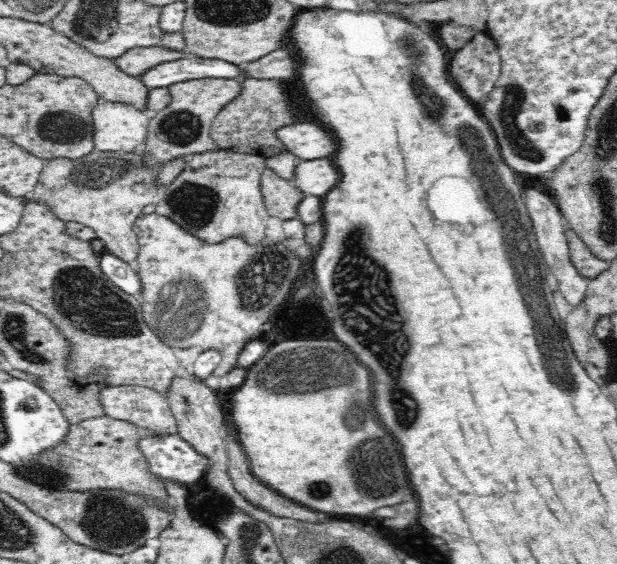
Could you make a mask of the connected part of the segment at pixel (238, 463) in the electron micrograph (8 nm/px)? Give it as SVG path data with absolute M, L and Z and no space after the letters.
M228 434L226 447L228 448L228 473L231 482L236 491L257 509L263 509L279 518L290 518L306 523L327 523L327 520L331 520L327 514L319 514L319 512L313 512L313 509L303 508L303 506L287 500L285 496L275 494L273 490L265 488L263 484L259 484L251 474L247 456L243 454L241 446Z

